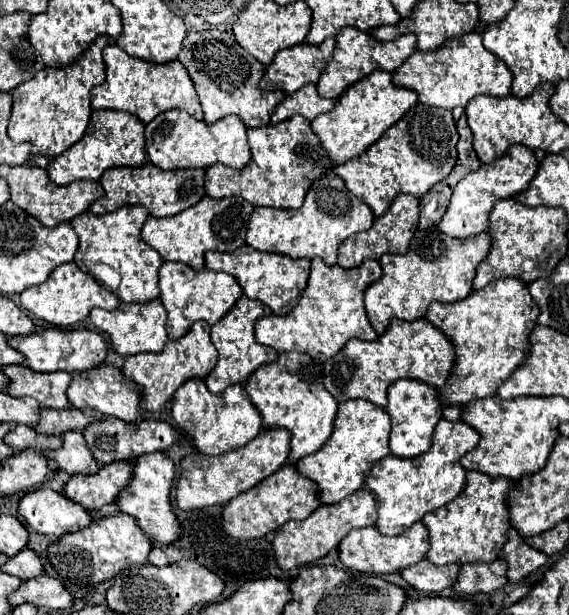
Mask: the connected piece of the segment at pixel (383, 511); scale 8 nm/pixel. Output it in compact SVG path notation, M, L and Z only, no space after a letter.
M441 420L433 434L431 448L415 458L401 460L397 456L387 456L371 468L365 486L377 500L377 522L375 528L383 536L399 536L407 528L411 528L417 520L421 520L433 508L441 508L449 504L459 492L465 488L465 470L459 460L479 442L479 432L475 432L469 424Z

